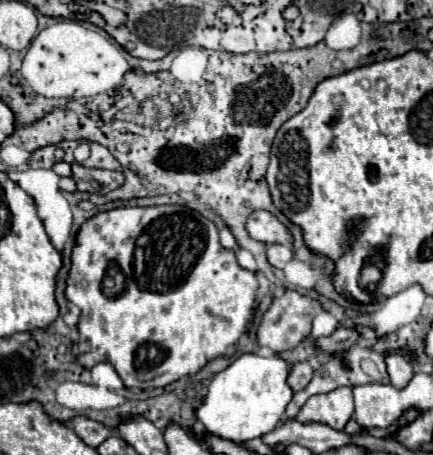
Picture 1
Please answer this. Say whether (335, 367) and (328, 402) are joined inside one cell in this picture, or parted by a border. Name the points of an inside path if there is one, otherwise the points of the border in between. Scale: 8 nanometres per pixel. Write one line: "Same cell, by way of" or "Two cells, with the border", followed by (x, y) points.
Two cells, with the border (296, 420), (297, 415), (301, 412), (301, 407), (313, 395), (329, 393), (329, 391), (341, 388), (342, 386), (351, 386), (352, 388)

